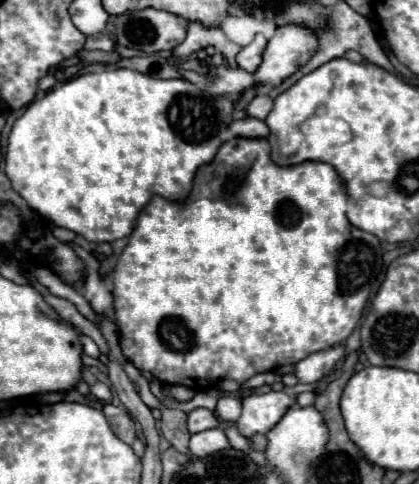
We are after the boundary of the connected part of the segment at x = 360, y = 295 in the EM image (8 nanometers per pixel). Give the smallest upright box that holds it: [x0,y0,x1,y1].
[113,138,383,390]

